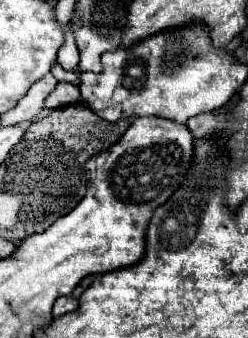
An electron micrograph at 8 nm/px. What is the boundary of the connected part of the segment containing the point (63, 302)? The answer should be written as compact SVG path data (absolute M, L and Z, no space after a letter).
M60 296L60 298L54 302L52 314L54 314L54 318L60 318L60 316L64 316L64 314L68 314L68 312L74 312L76 308L78 308L78 300L76 300L76 298L72 298L72 296Z

